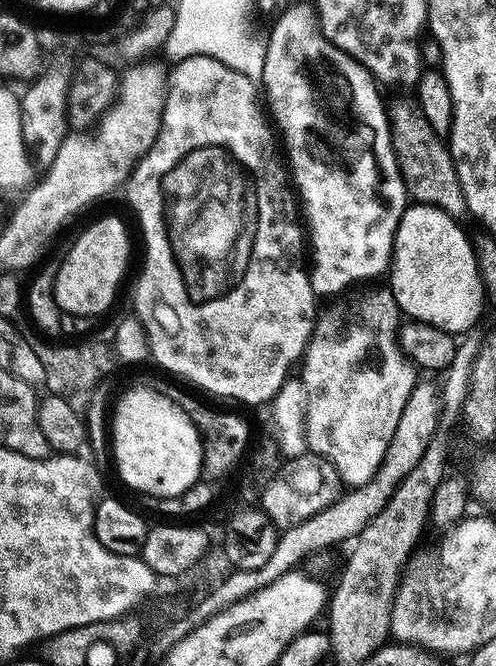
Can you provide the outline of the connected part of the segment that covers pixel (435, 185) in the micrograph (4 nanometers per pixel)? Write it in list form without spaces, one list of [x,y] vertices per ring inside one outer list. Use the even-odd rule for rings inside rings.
[[[408,95],[394,101],[392,105],[389,103],[386,120],[390,125],[392,149],[396,155],[396,165],[400,167],[400,177],[404,180],[405,193],[413,201],[427,202],[434,208],[441,208],[453,218],[459,217],[465,203],[456,163],[452,161],[449,145],[440,141],[443,140],[441,133],[435,132],[430,122],[426,122],[426,114],[422,114],[419,102]]]

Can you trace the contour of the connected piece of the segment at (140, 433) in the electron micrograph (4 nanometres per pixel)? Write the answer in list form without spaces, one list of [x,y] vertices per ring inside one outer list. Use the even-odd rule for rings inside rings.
[[[132,388],[117,402],[116,413],[112,416],[112,452],[116,455],[116,468],[120,471],[121,478],[124,479],[134,491],[145,492],[146,495],[152,496],[151,498],[181,496],[191,484],[197,483],[197,481],[201,479],[200,464],[204,461],[204,445],[200,443],[198,430],[194,426],[194,422],[190,422],[188,415],[185,414],[169,396],[161,394],[157,389],[156,392],[152,388]]]

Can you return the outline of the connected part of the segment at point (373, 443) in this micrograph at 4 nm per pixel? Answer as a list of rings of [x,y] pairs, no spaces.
[[[372,286],[361,287],[364,288],[361,292],[345,291],[339,298],[328,302],[333,304],[325,308],[323,305],[302,357],[302,379],[308,395],[304,407],[304,439],[307,447],[315,455],[329,457],[339,467],[343,479],[352,486],[370,482],[374,470],[386,454],[386,446],[390,446],[390,438],[394,438],[394,426],[398,426],[398,418],[402,418],[402,410],[414,387],[414,368],[404,355],[398,339],[396,297],[387,287],[368,287]]]

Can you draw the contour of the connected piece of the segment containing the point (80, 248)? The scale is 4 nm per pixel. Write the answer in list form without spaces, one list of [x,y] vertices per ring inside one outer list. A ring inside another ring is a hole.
[[[114,217],[96,220],[60,260],[56,275],[56,301],[61,313],[72,316],[100,316],[116,300],[120,279],[128,268],[128,232]]]

